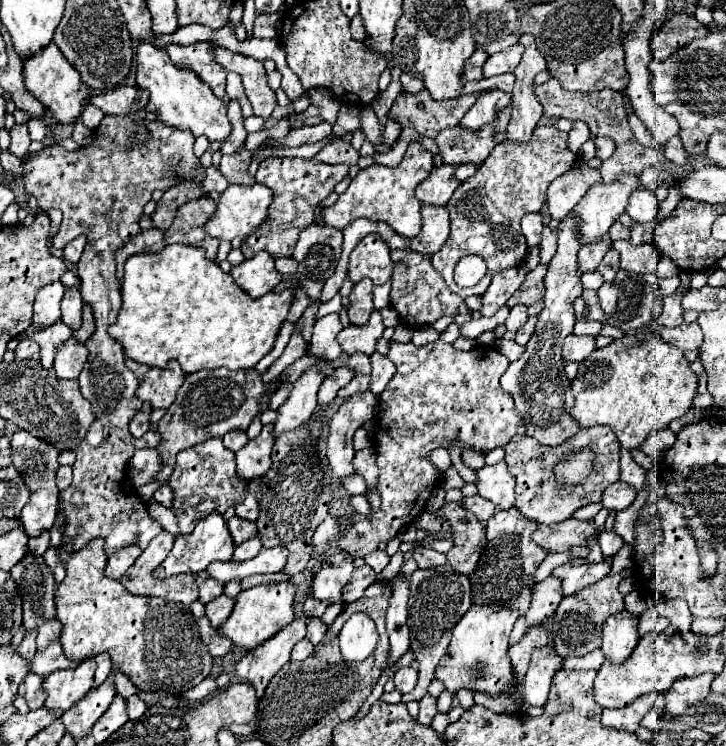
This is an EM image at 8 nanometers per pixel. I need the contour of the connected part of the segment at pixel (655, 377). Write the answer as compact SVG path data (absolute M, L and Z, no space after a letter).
M637 331L613 341L603 349L595 349L587 359L583 359L579 363L577 377L571 383L571 391L575 395L575 405L569 413L573 419L577 419L579 427L587 429L595 425L609 425L615 431L621 447L633 451L641 447L653 431L669 427L673 419L683 417L691 409L691 401L697 395L697 375L693 375L681 349L665 343L651 331Z

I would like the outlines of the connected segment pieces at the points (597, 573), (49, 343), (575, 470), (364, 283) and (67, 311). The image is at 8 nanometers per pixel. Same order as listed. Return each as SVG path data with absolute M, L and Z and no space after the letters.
M605 559L601 563L581 563L581 565L561 565L553 571L563 581L563 595L573 595L603 577L611 571L611 563Z
M59 319L57 323L49 325L49 327L29 327L25 331L27 337L35 339L41 345L41 363L43 367L53 367L53 355L55 349L65 343L65 339L69 339L73 335L73 331Z
M583 449L579 453L571 453L567 457L567 461L561 461L555 465L557 481L571 483L571 485L581 483L581 479L585 479L585 475L589 475L589 471L593 467L593 459L595 459L595 455L589 449Z
M361 279L355 283L349 295L349 321L353 325L365 325L373 311L373 283L371 279Z
M75 287L67 289L65 299L61 303L61 311L63 311L65 323L69 323L71 329L81 327L81 309L83 309L83 299L81 299L79 289L75 289Z

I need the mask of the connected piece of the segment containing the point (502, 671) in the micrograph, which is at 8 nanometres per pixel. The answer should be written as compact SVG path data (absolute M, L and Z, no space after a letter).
M473 603L473 607L455 625L449 649L439 661L435 677L443 681L451 693L459 689L469 689L469 691L481 691L489 697L509 695L513 703L523 705L521 695L515 691L517 687L513 683L513 667L507 657L509 635L517 619L519 619L519 613L515 609Z

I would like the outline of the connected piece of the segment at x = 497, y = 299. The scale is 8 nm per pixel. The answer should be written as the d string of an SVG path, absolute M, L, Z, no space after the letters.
M515 267L515 269L503 271L501 275L495 275L489 289L481 297L483 305L481 305L479 313L483 317L495 315L495 311L501 309L507 303L507 299L521 287L521 283L525 281L525 275L527 275L527 271L523 267Z

